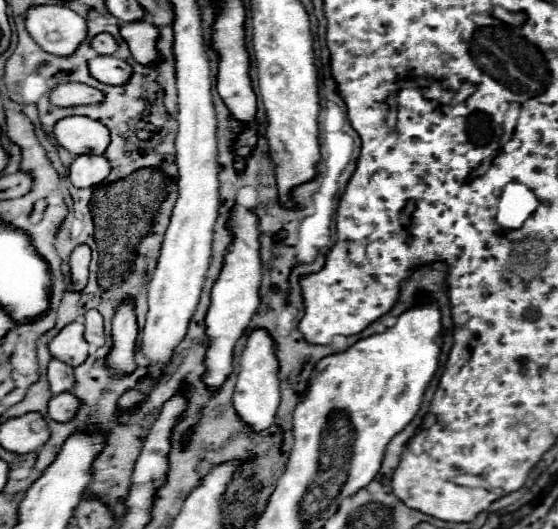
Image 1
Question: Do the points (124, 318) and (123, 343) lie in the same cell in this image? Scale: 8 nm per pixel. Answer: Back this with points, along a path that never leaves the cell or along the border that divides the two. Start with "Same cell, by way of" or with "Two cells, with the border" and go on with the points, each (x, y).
Same cell, by way of (118, 330)

